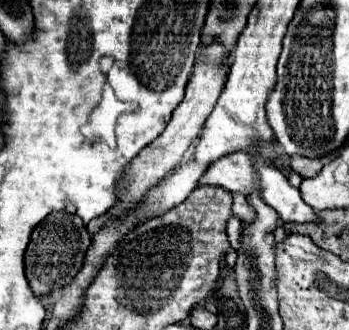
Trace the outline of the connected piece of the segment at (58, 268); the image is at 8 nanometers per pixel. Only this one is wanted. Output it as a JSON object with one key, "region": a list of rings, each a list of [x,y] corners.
{"region":[[[57,211],[57,215],[55,213],[47,215],[45,221],[41,221],[33,229],[29,247],[25,251],[25,273],[33,293],[45,295],[55,285],[61,287],[69,283],[77,275],[77,271],[83,267],[89,245],[91,245],[91,237],[87,233],[85,223],[77,215],[69,215],[65,211]]]}

